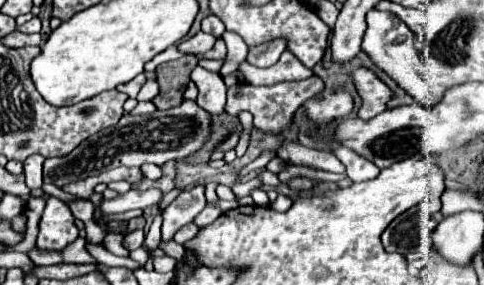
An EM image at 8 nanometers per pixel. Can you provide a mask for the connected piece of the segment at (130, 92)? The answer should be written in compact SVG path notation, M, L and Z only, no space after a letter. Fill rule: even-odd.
M140 73L140 75L138 75L138 77L134 77L132 81L128 81L128 83L122 83L122 85L118 85L116 89L118 89L118 91L122 91L122 93L126 93L128 97L136 97L144 81L146 81L146 75L144 75L144 73Z

